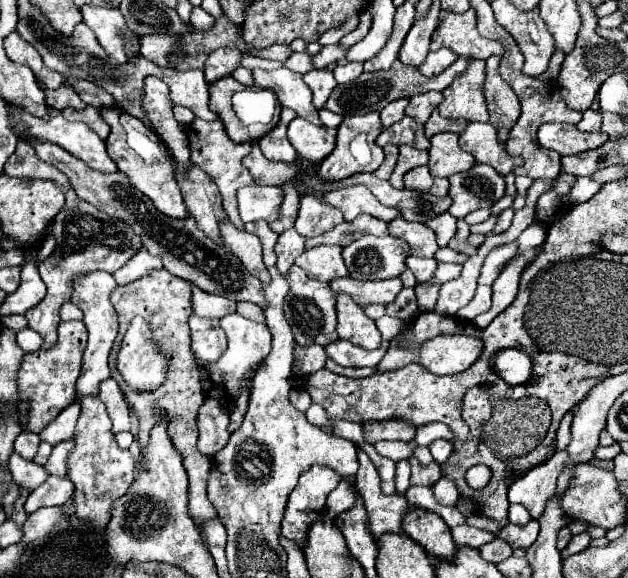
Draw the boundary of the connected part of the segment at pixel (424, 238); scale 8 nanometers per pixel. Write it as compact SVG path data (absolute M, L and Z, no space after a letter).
M396 217L388 223L388 233L408 241L410 253L414 257L434 257L438 249L436 233L424 223L408 223L402 217Z

